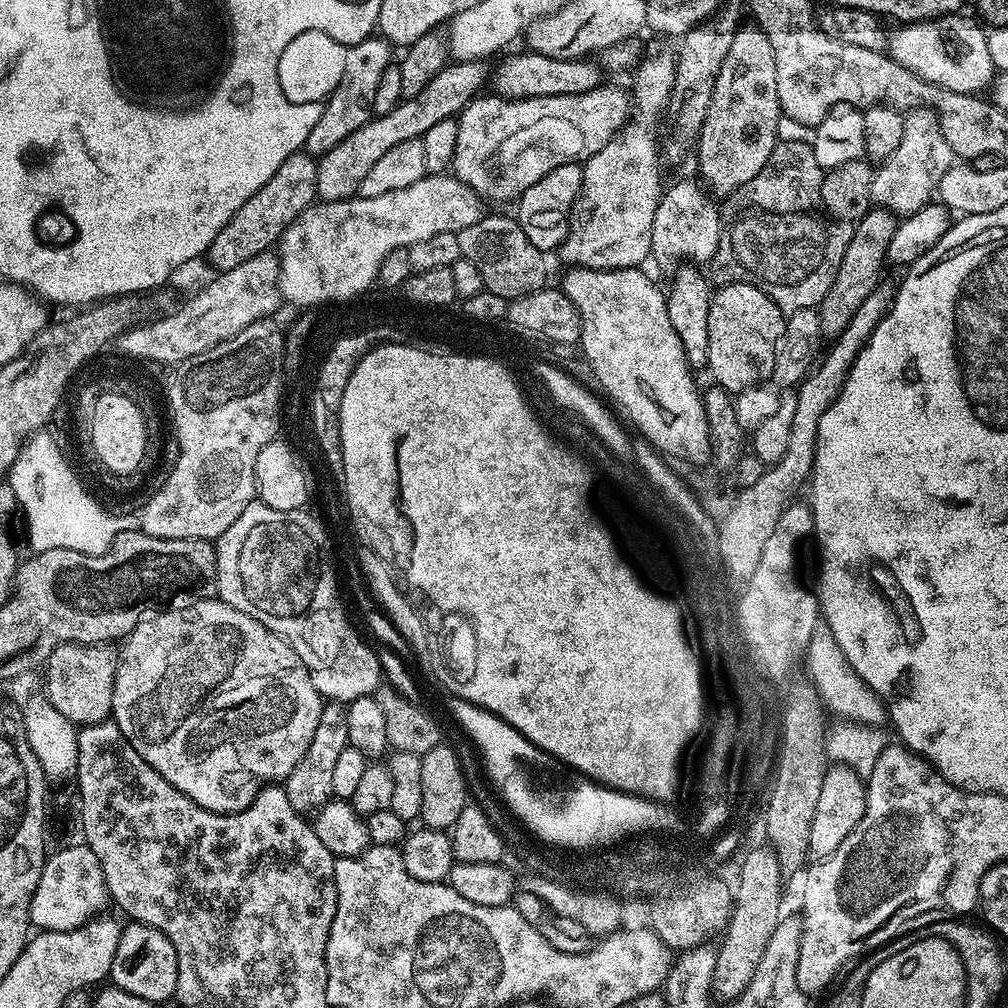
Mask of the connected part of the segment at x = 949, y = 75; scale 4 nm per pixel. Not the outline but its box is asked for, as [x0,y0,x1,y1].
[886,14,994,94]

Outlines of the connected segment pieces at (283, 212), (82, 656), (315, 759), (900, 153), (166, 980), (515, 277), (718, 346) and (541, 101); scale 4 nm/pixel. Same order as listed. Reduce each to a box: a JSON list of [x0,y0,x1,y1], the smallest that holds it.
[[206,151,316,273],[43,644,117,726],[282,702,350,814],[870,110,954,218],[110,922,178,1006],[456,214,549,302],[706,284,786,394],[451,86,630,202]]

